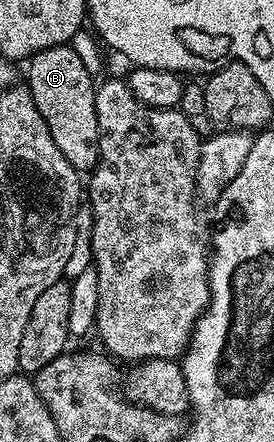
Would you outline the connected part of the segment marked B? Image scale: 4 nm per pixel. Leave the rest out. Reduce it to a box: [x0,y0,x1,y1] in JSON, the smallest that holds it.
[27,46,99,173]

